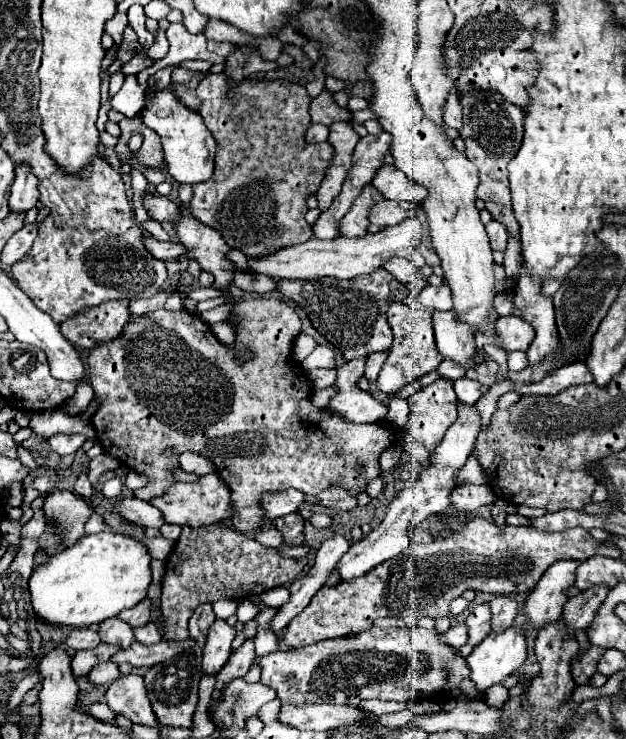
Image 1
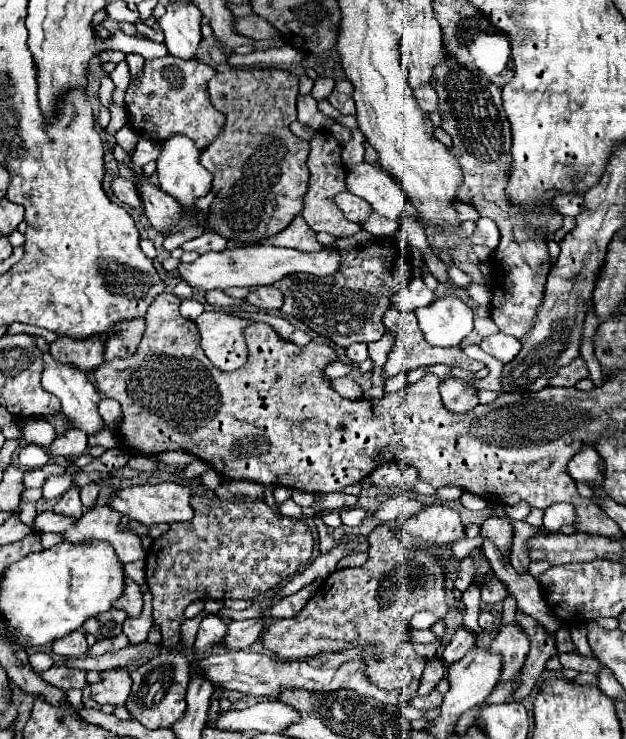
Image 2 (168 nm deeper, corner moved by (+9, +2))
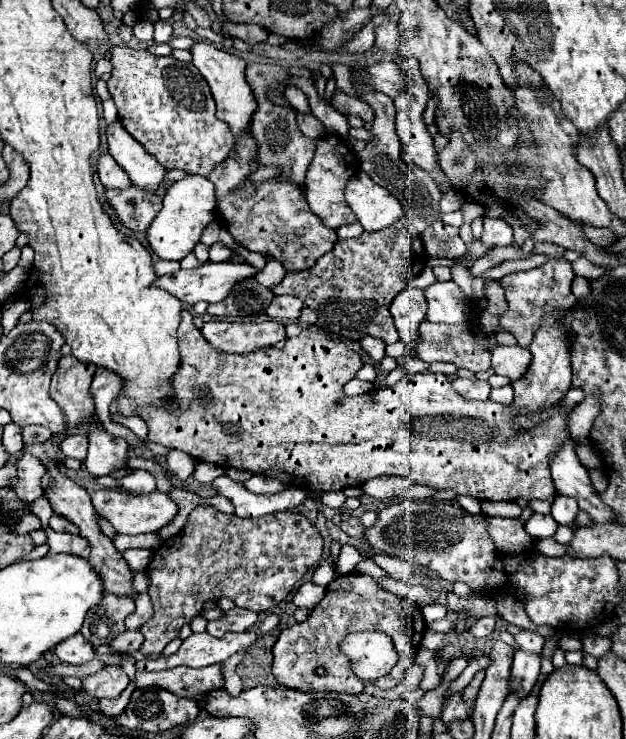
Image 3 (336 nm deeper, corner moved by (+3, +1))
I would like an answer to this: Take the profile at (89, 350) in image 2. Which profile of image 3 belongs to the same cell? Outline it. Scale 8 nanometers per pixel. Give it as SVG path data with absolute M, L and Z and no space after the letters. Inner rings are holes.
M61 356L51 380L51 396L63 408L69 428L85 422L93 414L91 380L95 364L81 364L75 356Z

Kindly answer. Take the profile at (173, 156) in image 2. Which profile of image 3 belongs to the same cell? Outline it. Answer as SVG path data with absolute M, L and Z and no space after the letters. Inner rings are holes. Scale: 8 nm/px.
M187 174L185 178L177 180L167 188L163 208L147 230L147 242L151 250L163 260L181 260L199 242L203 228L215 220L215 210L217 210L215 184L211 184L209 178Z

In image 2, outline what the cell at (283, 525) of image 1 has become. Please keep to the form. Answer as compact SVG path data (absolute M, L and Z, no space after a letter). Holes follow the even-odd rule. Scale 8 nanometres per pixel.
M193 491L189 503L195 511L193 519L187 523L173 523L167 533L153 541L145 557L147 585L153 593L153 627L161 631L165 647L175 647L179 643L181 623L185 619L183 611L189 603L201 599L255 601L261 593L269 593L279 583L293 577L309 563L313 553L313 537L309 527L301 519L285 517L273 511L265 501L233 503L221 497L207 497Z

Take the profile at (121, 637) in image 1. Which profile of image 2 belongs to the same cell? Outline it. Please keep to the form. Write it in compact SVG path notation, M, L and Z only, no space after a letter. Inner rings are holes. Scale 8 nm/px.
M111 607L109 611L105 611L97 617L89 617L83 623L81 631L95 635L95 639L109 639L109 637L115 637L115 635L121 633L121 625L123 625L125 619L127 619L125 611Z

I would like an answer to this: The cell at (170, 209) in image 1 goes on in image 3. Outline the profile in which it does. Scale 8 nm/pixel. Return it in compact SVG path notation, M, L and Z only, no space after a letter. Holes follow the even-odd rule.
M103 154L99 158L99 162L97 162L97 174L99 174L99 180L103 182L105 188L111 188L111 190L131 188L129 176L125 174L125 170L109 154Z

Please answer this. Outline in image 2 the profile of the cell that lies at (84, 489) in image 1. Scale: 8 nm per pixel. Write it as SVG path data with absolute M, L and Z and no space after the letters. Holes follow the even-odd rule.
M79 487L67 489L67 491L61 495L61 499L55 503L53 511L59 513L59 515L65 515L65 517L81 519L83 507L81 507L81 499L79 499Z

